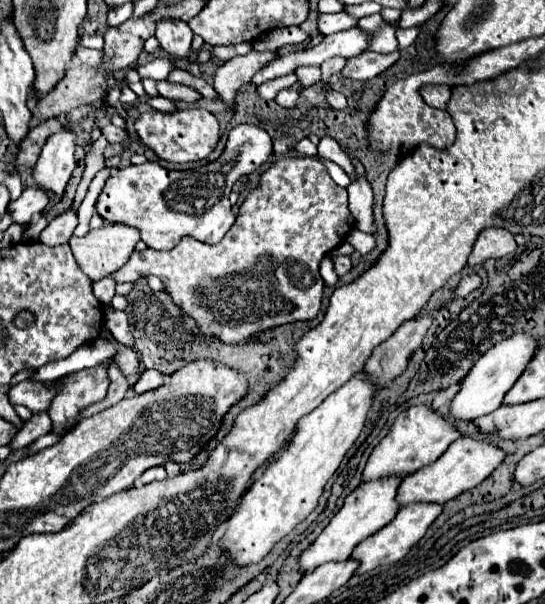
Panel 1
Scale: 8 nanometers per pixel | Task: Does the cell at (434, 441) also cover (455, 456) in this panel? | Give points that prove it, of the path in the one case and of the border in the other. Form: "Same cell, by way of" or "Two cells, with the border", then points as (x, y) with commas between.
Two cells, with the border (403, 477), (415, 474), (422, 467), (435, 463), (436, 459), (439, 459), (440, 455), (443, 455), (444, 451), (447, 451), (448, 447), (462, 436)

